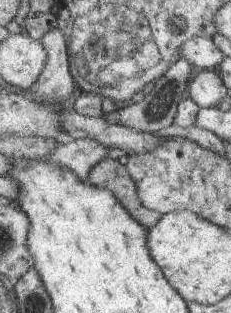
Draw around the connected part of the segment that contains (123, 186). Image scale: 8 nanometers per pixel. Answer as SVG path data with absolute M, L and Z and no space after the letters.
M105 158L93 171L91 171L89 181L99 187L111 189L127 207L127 211L139 220L146 229L153 229L164 214L157 210L151 210L143 205L139 197L138 184L131 177L131 173L126 165L121 165L117 159Z

